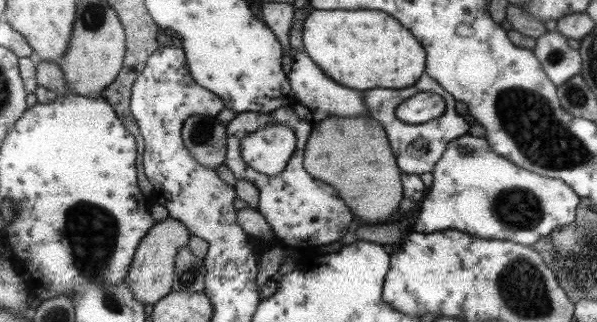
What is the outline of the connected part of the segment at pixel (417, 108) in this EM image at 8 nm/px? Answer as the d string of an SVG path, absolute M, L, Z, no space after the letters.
M424 91L419 92L419 95L411 95L411 99L401 103L401 107L397 107L397 115L405 123L419 126L443 117L447 106L448 104L443 101L441 95Z

